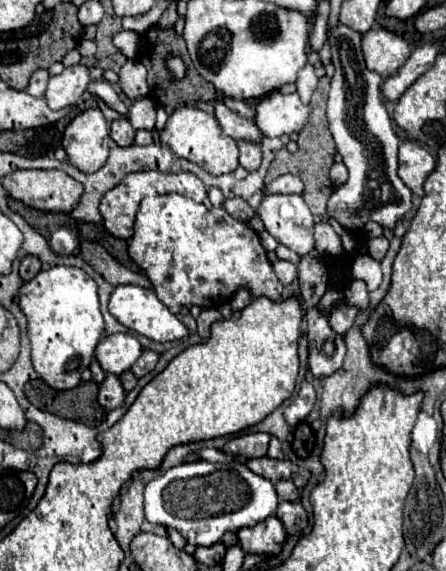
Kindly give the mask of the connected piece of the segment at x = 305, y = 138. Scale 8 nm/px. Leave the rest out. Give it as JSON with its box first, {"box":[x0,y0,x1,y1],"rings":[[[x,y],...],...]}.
{"box":[266,78,336,214],"rings":[[[322,78],[318,82],[318,88],[314,90],[312,96],[312,114],[310,120],[306,124],[306,128],[302,128],[300,138],[298,138],[298,152],[290,154],[288,150],[280,150],[276,154],[276,160],[270,164],[268,174],[266,174],[266,182],[272,182],[274,178],[282,176],[282,174],[294,174],[304,182],[304,192],[302,198],[306,200],[306,204],[312,208],[312,212],[316,214],[324,214],[326,212],[326,200],[330,198],[330,178],[328,178],[328,170],[332,166],[332,154],[336,150],[334,146],[334,138],[330,134],[328,128],[328,120],[326,120],[326,94],[330,90],[330,80]]]}

